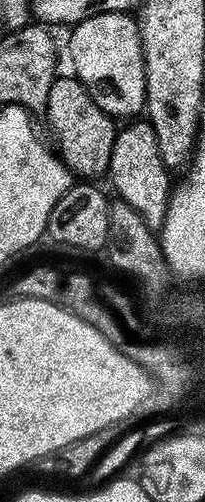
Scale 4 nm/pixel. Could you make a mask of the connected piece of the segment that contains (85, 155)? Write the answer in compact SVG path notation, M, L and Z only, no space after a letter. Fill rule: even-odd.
M74 75L56 76L53 87L49 87L49 107L45 117L55 132L57 152L72 174L79 179L99 179L111 168L113 143L117 132L116 118L109 116L93 99L91 92Z

